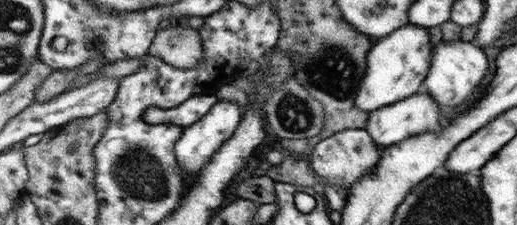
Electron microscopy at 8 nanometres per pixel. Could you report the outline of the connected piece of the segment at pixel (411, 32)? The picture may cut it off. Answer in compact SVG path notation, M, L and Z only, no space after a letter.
M407 23L391 35L378 39L367 56L367 68L356 92L355 104L365 112L371 112L400 102L422 91L423 82L431 68L432 48L429 27Z

